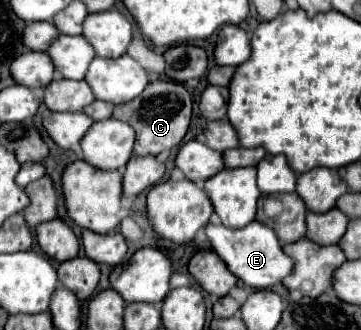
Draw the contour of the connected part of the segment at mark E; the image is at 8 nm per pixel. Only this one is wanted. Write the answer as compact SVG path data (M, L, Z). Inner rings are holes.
M251 222L245 228L225 228L223 224L207 224L205 226L205 234L209 238L211 248L215 250L215 254L225 262L225 266L239 278L243 280L247 286L261 290L261 288L271 288L275 284L279 284L285 276L291 274L293 270L293 260L283 254L281 250L281 242L275 236L275 232L261 224L261 222Z

